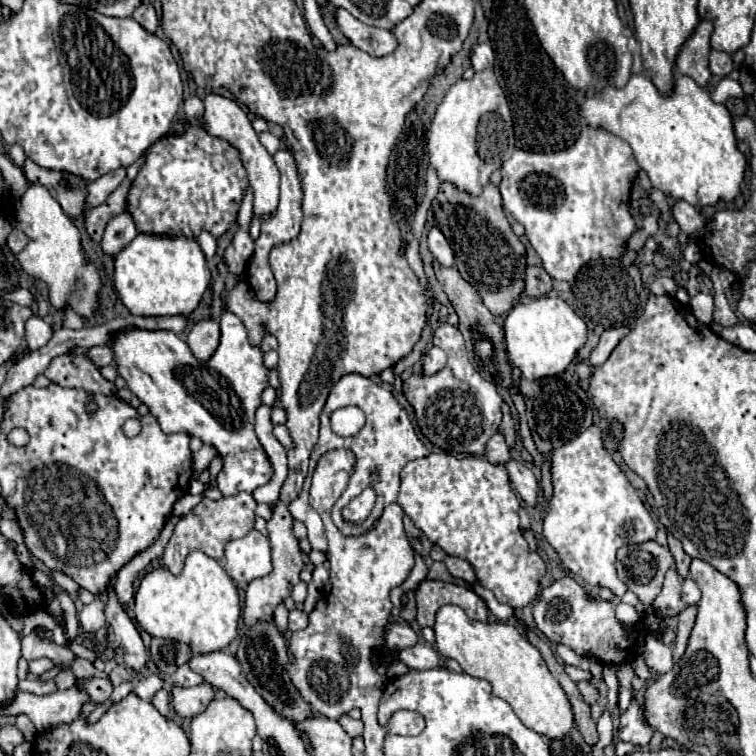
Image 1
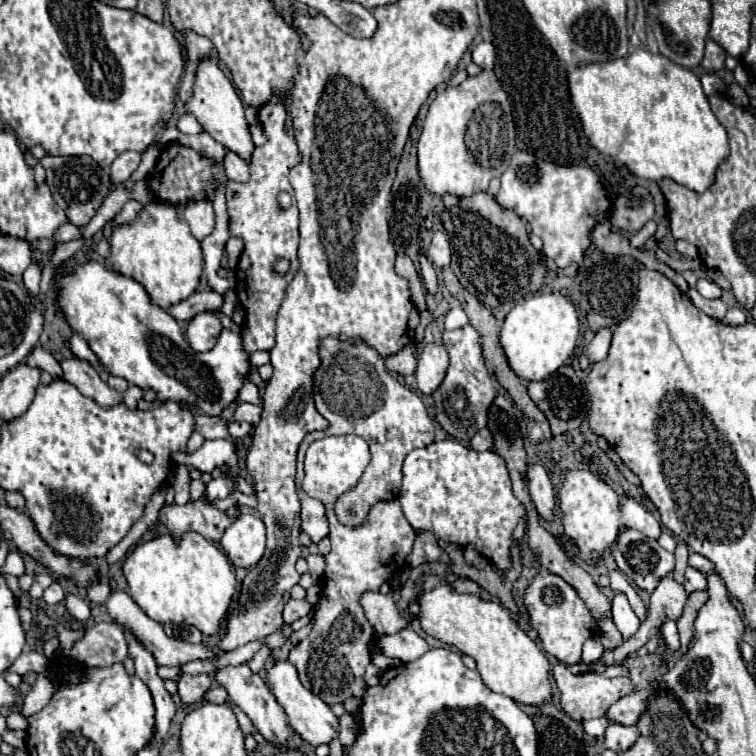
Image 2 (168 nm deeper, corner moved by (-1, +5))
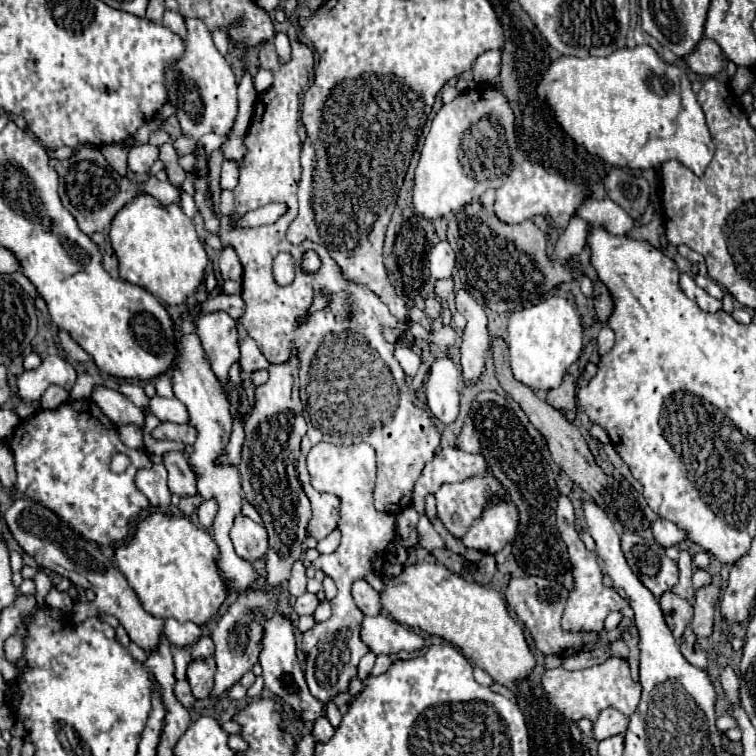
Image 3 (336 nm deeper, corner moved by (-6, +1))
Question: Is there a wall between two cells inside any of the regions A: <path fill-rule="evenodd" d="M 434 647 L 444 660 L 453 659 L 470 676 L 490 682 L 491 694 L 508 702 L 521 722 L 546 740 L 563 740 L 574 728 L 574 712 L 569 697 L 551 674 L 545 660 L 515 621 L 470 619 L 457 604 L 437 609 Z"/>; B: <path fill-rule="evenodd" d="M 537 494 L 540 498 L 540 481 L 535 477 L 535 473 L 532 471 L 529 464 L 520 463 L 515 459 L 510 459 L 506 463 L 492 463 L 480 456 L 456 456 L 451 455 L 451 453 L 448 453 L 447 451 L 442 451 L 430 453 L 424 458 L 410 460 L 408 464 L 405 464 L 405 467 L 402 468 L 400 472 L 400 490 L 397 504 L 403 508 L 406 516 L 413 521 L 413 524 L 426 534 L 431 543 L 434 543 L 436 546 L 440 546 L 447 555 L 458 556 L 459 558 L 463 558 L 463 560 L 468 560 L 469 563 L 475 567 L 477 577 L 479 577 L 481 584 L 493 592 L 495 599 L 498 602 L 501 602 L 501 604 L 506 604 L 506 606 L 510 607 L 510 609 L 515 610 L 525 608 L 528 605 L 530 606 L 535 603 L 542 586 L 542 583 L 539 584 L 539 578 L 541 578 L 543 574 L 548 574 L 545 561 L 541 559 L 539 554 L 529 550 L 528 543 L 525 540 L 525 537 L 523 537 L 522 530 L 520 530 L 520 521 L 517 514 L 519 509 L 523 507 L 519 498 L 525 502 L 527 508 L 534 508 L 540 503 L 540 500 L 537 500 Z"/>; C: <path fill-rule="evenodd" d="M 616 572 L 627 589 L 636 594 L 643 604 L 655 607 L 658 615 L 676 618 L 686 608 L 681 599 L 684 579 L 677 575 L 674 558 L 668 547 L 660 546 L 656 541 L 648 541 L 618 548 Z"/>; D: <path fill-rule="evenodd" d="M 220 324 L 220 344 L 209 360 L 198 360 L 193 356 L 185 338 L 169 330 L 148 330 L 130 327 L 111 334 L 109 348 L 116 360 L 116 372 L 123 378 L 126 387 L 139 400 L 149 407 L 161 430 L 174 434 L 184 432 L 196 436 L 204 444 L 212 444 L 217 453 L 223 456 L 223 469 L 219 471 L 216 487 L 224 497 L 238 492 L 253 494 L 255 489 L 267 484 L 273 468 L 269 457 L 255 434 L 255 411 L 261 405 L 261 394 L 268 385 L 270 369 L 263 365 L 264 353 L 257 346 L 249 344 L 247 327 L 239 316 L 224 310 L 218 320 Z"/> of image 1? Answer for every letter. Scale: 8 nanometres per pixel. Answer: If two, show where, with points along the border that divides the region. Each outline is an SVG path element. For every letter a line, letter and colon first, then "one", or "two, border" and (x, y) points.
A: one
B: two, border (506, 463), (508, 480), (519, 497)
C: two, border (673, 567), (665, 573), (661, 589), (652, 601), (652, 605)
D: one

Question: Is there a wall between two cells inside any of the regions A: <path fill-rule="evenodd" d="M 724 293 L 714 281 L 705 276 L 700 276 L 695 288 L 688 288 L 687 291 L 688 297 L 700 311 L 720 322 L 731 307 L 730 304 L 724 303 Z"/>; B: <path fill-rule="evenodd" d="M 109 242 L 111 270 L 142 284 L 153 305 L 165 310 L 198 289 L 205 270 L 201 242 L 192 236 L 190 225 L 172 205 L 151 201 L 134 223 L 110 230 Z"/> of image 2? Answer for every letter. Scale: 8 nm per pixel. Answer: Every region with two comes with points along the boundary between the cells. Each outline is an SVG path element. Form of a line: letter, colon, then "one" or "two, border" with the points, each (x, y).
A: two, border (694, 288), (708, 298), (722, 297)
B: one

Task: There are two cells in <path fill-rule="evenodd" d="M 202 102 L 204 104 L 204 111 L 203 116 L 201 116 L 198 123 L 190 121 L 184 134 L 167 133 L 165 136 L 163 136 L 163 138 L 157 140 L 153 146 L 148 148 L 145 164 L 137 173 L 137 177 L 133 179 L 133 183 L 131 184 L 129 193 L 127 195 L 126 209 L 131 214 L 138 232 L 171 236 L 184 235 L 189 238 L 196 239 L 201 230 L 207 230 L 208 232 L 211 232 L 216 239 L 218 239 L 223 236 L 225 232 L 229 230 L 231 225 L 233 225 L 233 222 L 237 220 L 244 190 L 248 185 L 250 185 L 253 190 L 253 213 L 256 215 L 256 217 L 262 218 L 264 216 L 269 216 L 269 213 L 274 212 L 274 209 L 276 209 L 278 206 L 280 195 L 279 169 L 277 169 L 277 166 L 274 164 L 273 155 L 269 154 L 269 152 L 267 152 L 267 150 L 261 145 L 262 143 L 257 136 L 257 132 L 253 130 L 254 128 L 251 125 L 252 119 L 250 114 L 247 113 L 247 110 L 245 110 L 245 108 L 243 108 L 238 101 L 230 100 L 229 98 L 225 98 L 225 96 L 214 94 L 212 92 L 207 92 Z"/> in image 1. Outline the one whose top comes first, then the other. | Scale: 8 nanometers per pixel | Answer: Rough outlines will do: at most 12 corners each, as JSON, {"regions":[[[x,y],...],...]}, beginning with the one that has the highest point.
{"regions":[[[207,92],[199,121],[239,152],[253,213],[278,206],[279,169],[247,110]],[[190,121],[147,151],[138,232],[218,239],[249,185],[239,152]]]}

